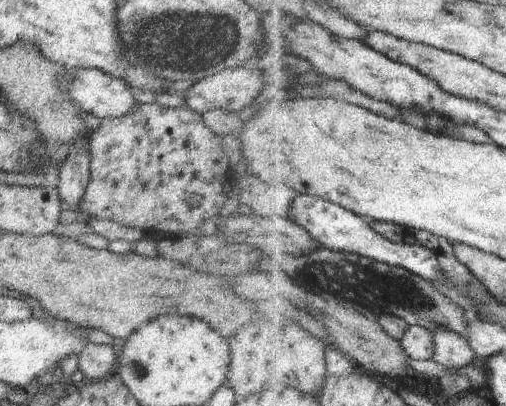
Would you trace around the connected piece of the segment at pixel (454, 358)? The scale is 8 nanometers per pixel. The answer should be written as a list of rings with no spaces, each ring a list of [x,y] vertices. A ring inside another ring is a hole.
[[[449,328],[435,330],[435,344],[437,350],[433,359],[443,364],[449,371],[467,368],[477,360],[478,354],[471,346],[470,340]]]

